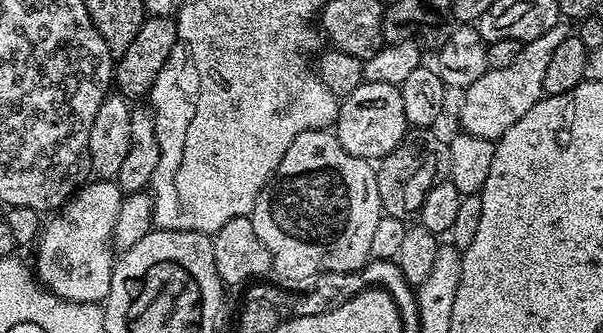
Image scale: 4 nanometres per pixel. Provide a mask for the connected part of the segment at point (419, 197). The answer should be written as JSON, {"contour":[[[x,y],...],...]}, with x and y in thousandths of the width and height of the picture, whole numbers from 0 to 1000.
{"contour":[[[680,384],[667,405],[665,426],[645,456],[642,468],[635,468],[630,489],[624,505],[624,571],[630,583],[630,607],[633,610],[633,634],[643,649],[665,649],[668,655],[680,655],[692,640],[693,628],[698,625],[703,595],[710,583],[710,571],[716,571],[716,559],[723,559],[730,544],[741,538],[746,523],[746,435],[738,417],[731,420],[730,411],[720,399],[720,390],[713,384]]]}

